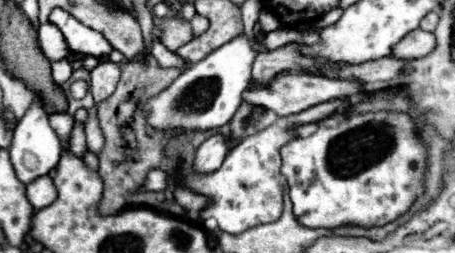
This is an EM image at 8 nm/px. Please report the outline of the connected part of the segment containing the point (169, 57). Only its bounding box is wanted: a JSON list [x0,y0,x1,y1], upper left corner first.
[150,42,192,70]

